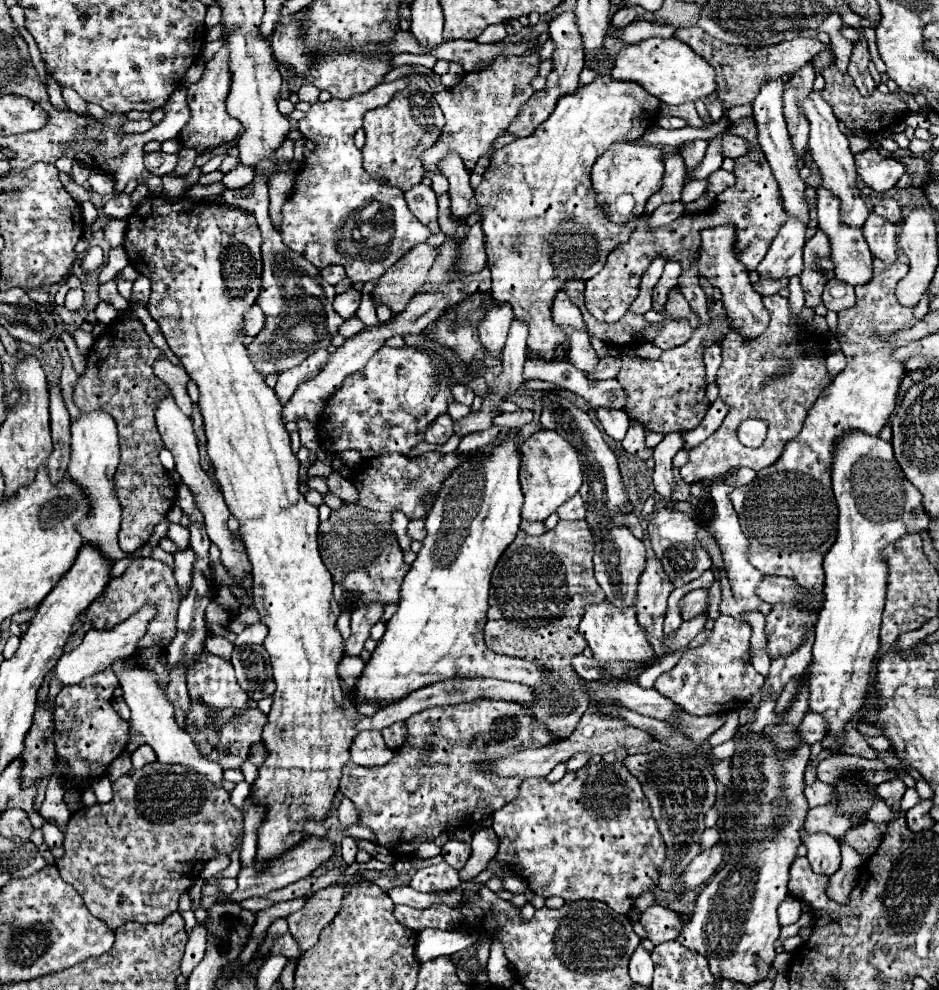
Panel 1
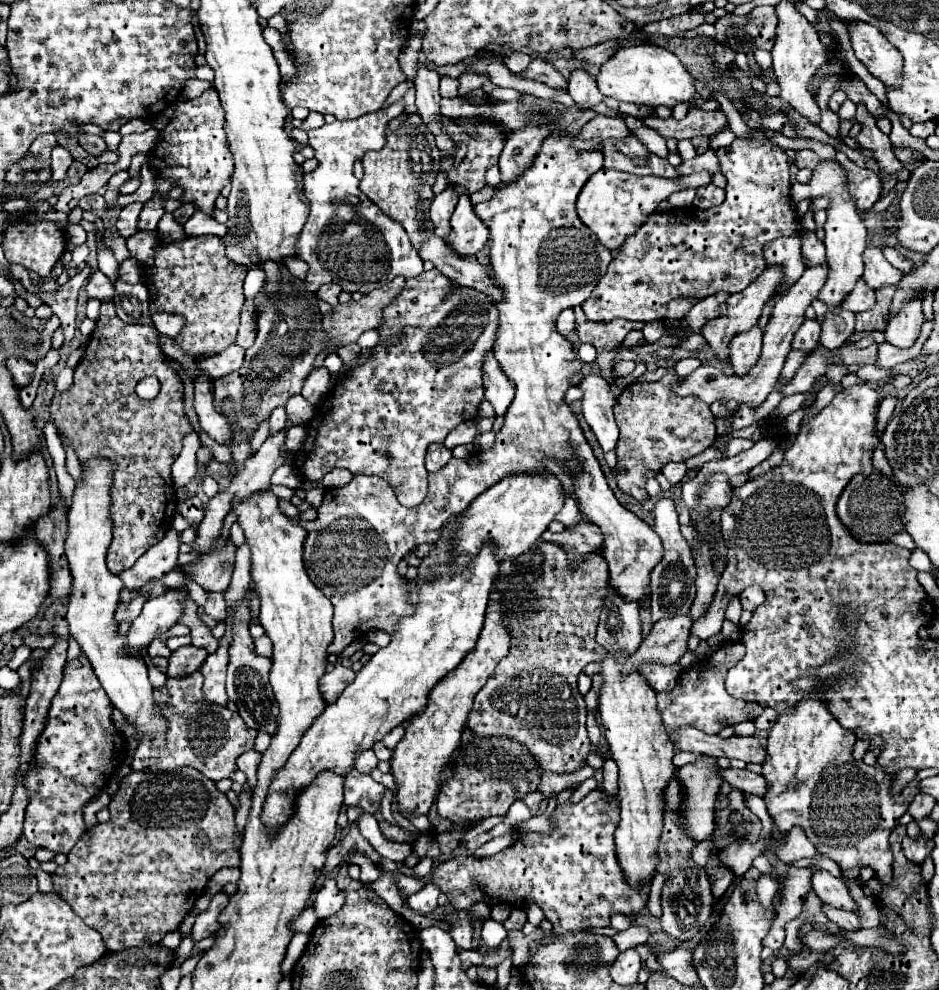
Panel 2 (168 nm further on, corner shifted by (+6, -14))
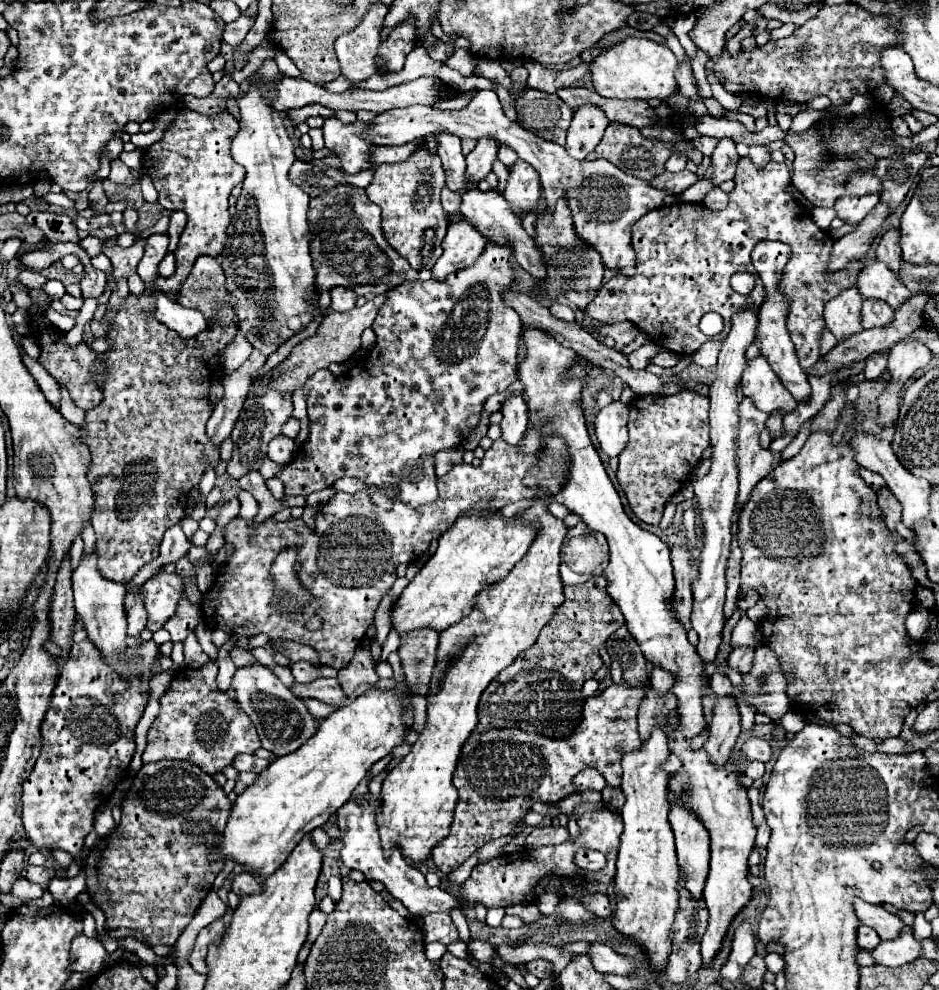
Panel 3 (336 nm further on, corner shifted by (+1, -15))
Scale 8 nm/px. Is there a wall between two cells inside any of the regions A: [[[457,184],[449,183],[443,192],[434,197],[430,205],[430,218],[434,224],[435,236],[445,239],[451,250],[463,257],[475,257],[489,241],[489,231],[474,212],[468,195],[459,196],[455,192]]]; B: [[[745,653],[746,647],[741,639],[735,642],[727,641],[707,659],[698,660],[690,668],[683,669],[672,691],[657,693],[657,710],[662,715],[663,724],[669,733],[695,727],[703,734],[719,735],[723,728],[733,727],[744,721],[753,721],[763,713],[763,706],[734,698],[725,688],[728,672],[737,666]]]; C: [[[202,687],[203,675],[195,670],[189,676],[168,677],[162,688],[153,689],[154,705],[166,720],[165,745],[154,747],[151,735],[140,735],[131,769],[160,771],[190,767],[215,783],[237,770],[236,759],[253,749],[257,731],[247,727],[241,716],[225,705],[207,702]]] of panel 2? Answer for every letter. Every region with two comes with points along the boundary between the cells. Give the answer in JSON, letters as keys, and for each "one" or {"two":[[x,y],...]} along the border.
{"A":{"two":[[459,196],[455,208],[449,217],[449,232],[445,239]]},"B":"one","C":"one"}

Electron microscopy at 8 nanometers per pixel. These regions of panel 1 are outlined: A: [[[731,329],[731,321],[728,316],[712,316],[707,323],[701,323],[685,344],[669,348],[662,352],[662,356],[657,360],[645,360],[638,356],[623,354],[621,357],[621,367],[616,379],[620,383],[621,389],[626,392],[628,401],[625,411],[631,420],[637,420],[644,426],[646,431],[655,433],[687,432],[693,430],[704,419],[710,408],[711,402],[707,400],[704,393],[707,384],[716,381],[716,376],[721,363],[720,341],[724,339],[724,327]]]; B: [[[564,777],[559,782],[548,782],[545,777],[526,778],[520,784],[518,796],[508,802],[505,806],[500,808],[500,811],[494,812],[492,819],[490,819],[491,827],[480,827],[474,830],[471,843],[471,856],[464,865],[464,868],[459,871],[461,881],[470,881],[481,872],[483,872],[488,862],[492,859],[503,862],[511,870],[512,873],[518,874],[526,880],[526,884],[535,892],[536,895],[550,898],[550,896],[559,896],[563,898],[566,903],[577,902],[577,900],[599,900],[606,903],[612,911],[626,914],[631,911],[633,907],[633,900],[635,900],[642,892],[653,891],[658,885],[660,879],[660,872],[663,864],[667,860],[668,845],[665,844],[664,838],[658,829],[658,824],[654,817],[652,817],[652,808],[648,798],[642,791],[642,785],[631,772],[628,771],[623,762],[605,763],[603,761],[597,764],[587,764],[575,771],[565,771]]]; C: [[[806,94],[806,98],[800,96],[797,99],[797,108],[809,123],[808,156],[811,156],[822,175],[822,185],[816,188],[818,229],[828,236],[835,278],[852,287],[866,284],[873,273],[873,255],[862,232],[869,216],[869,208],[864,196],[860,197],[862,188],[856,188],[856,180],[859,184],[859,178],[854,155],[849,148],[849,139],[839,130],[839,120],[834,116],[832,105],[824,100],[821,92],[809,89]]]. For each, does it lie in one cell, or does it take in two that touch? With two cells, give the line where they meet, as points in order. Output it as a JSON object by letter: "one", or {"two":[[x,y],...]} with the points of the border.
{"A":{"two":[[718,343],[712,343],[702,354],[704,380],[707,383]]},"B":{"two":[[491,827],[498,841],[495,857]]},"C":{"two":[[822,185],[828,188],[840,201],[842,220],[846,224],[854,224],[861,229]]}}

